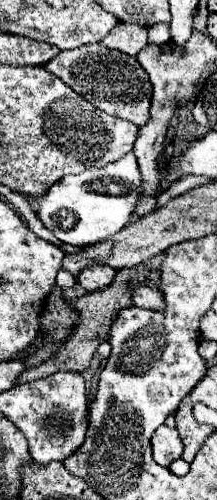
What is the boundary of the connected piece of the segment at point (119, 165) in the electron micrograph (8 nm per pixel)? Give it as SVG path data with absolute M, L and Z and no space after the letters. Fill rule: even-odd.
M129 152L105 168L91 168L79 176L65 176L65 180L59 180L59 184L55 184L43 200L33 200L29 204L43 226L49 228L61 242L83 248L117 234L131 222L131 216L141 200L141 184L143 180L137 158Z

